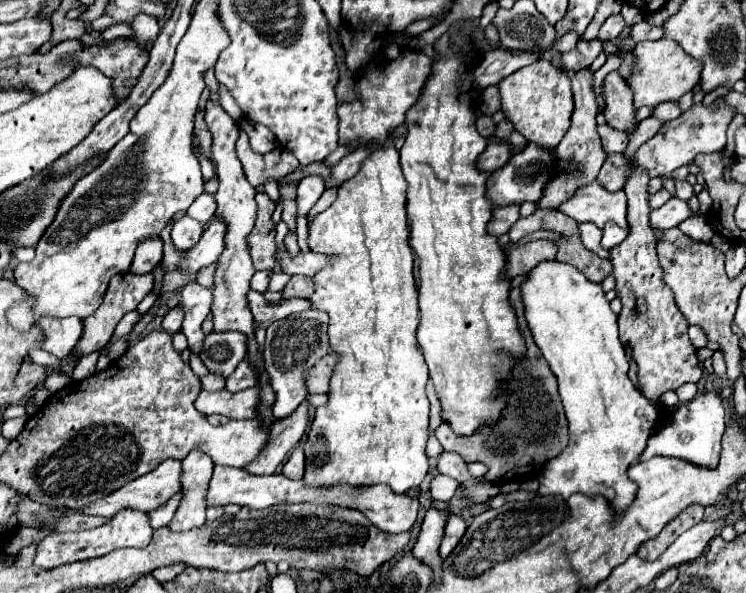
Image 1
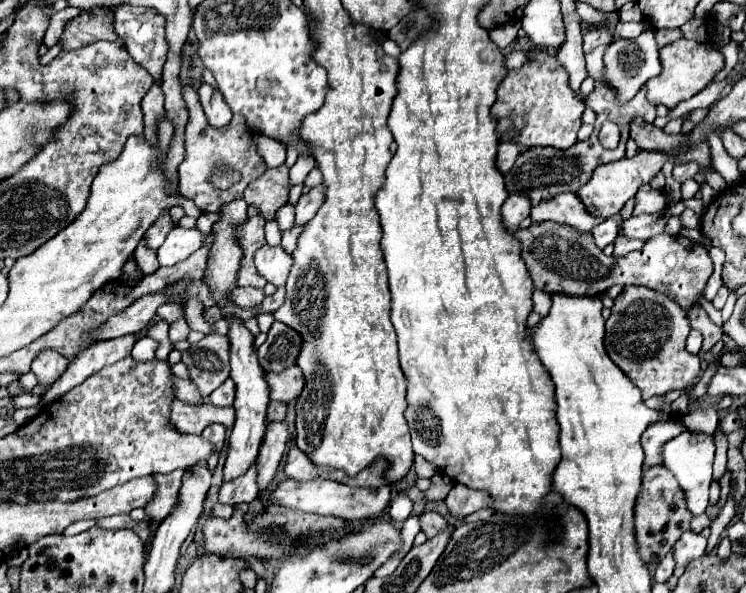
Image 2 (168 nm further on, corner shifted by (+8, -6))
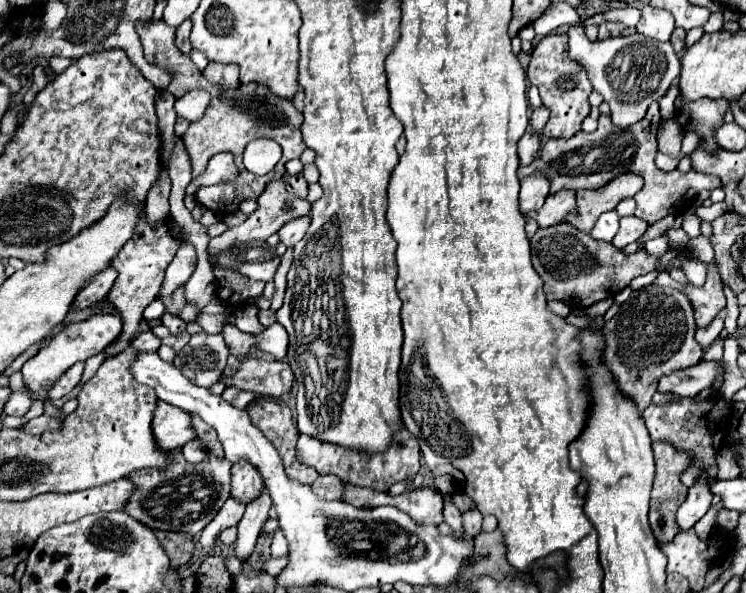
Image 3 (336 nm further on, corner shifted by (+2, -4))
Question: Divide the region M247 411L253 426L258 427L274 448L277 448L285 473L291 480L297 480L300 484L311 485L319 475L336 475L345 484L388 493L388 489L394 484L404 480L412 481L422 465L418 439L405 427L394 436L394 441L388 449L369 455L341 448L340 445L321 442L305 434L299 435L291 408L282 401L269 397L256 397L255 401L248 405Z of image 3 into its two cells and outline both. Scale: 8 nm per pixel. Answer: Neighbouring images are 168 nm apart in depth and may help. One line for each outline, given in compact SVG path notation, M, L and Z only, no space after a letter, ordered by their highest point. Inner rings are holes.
M256 397L247 407L253 426L266 435L282 458L285 473L291 480L311 485L319 476L315 468L305 466L296 457L299 430L293 421L293 412L282 401L269 397Z
M405 427L394 436L394 441L388 449L372 455L341 448L340 445L321 442L317 438L302 434L297 441L296 457L305 466L315 468L319 475L336 475L345 484L387 493L388 489L398 482L412 481L422 465L418 439Z

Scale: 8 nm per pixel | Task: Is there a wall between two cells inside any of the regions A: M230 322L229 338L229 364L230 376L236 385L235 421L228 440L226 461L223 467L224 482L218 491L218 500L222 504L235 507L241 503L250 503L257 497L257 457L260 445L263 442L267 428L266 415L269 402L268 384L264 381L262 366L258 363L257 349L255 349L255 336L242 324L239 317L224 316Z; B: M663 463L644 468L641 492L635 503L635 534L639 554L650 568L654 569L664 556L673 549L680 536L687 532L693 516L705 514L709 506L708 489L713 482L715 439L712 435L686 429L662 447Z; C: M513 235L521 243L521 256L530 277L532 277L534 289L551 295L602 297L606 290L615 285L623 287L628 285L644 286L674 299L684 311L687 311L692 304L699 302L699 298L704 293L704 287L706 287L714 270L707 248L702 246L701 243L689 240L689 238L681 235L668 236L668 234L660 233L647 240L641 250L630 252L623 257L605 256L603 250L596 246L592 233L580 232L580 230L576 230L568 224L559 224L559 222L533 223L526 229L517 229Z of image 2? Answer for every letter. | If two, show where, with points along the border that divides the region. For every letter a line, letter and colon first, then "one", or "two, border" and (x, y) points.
A: two, border (254, 465), (245, 473), (231, 480), (224, 481)
B: two, border (662, 464), (673, 473), (679, 488), (684, 494), (684, 504), (693, 515)
C: one

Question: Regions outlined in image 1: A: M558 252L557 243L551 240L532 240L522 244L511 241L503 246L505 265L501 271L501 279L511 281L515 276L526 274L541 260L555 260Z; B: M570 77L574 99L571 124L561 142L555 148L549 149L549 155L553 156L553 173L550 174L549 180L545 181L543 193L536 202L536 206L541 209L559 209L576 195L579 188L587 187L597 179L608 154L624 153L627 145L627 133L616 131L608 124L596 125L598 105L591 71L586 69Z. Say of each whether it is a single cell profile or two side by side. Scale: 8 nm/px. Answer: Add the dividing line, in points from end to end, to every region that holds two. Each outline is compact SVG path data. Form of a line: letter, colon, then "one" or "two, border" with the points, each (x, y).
A: one
B: two, border (597, 126), (596, 130), (600, 145), (607, 154)

